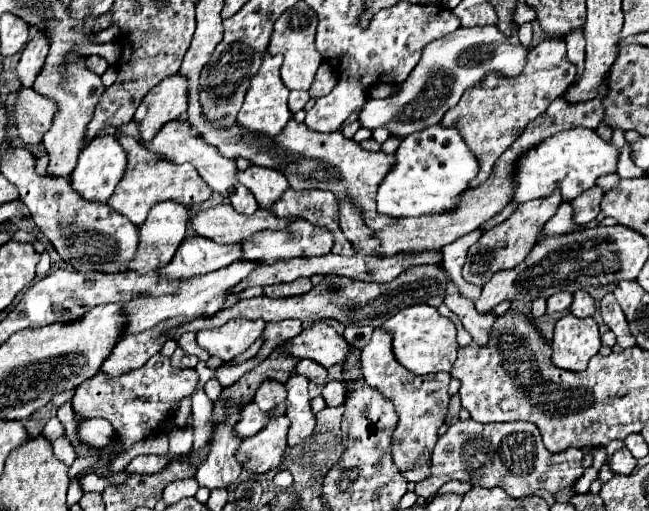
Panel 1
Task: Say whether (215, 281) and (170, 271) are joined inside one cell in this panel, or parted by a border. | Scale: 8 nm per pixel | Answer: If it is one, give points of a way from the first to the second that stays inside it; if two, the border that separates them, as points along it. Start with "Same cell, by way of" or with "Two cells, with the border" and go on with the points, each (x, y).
Two cells, with the border (177, 283), (180, 280), (186, 278), (208, 275), (210, 272), (220, 271), (222, 268), (227, 268), (230, 264), (236, 263), (237, 261), (243, 259)

